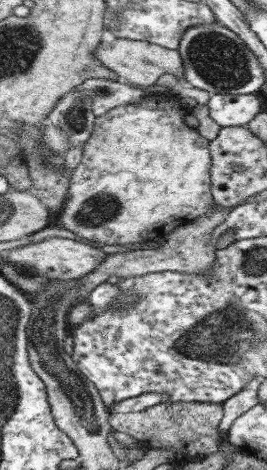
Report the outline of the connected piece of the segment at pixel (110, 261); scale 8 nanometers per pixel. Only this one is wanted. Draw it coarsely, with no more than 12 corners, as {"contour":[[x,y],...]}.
{"contour":[[207,212],[154,249],[106,254],[80,279],[75,303],[112,275],[210,275],[212,233],[229,212]]}

